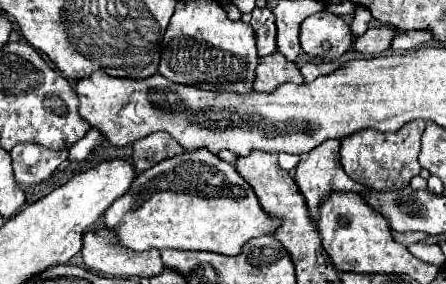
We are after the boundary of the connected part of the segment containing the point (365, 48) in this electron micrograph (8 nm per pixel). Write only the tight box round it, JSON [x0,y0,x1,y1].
[352,26,396,56]

